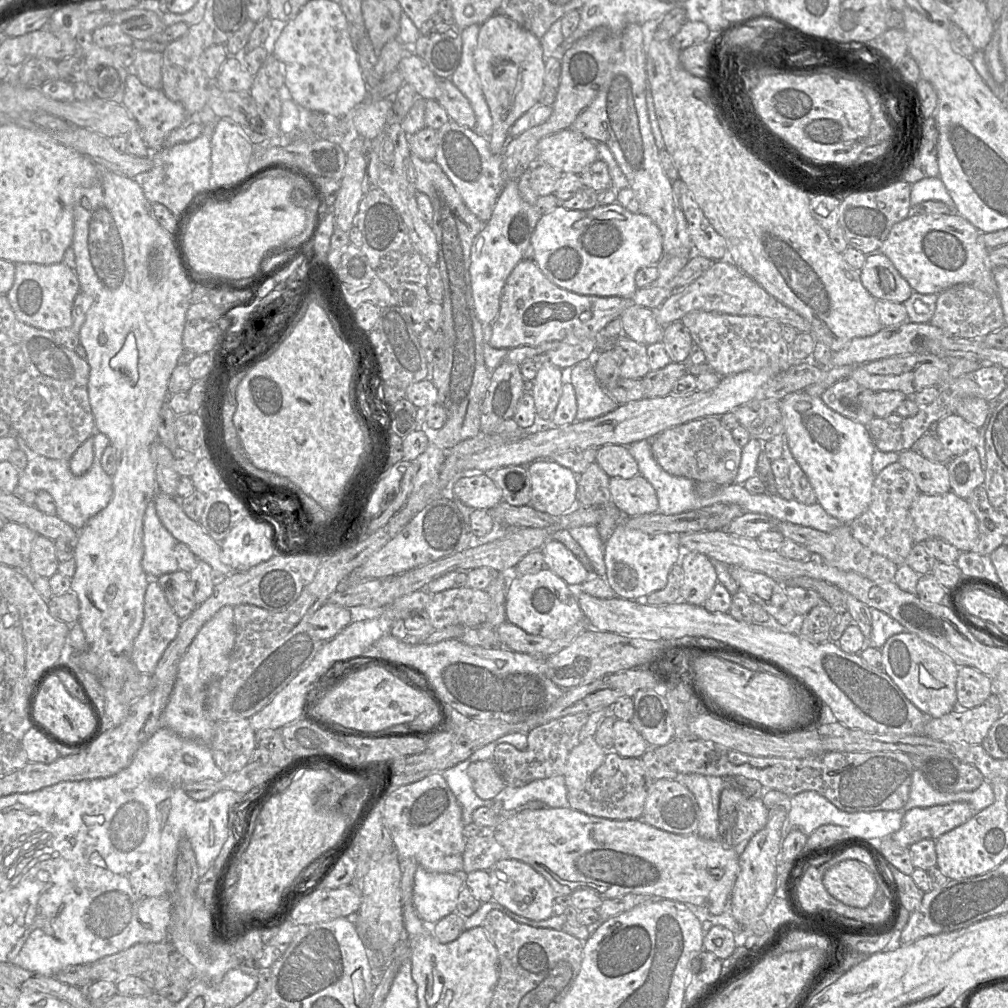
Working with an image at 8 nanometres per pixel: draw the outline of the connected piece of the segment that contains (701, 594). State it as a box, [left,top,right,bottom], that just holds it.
[679,551,718,606]

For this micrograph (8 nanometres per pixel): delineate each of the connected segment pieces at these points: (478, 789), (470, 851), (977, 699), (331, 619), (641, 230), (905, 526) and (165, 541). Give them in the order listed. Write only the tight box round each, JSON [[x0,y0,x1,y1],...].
[[467,761,506,800],[461,832,506,876],[956,666,993,708],[309,603,352,641],[527,202,663,298],[849,462,919,566],[142,501,179,579]]

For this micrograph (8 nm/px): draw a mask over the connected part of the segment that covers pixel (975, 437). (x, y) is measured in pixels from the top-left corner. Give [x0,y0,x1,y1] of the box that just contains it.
[932,413,979,458]

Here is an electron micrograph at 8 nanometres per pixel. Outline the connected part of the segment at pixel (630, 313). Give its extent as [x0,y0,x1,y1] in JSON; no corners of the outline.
[620,305,665,346]

